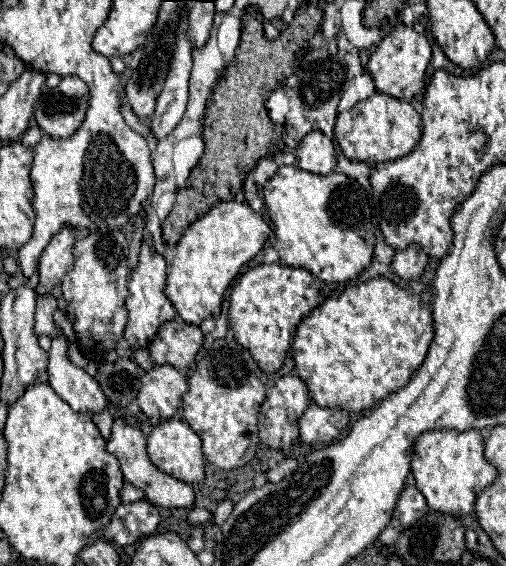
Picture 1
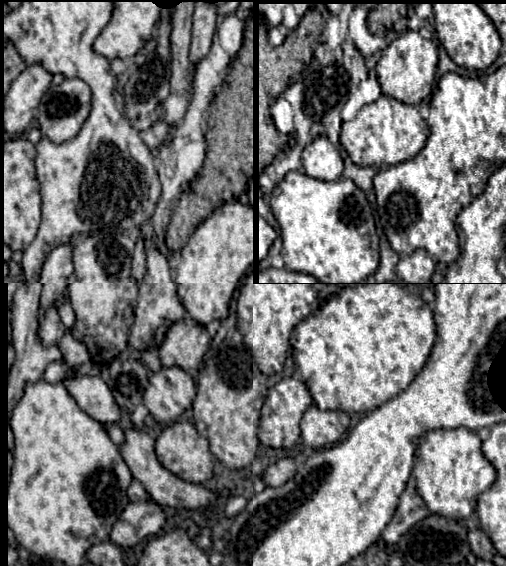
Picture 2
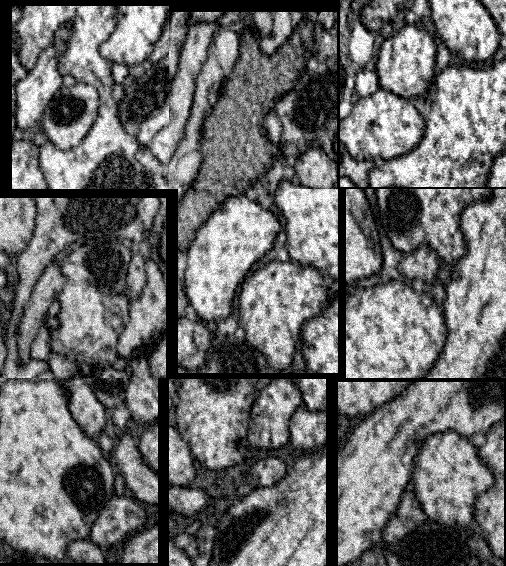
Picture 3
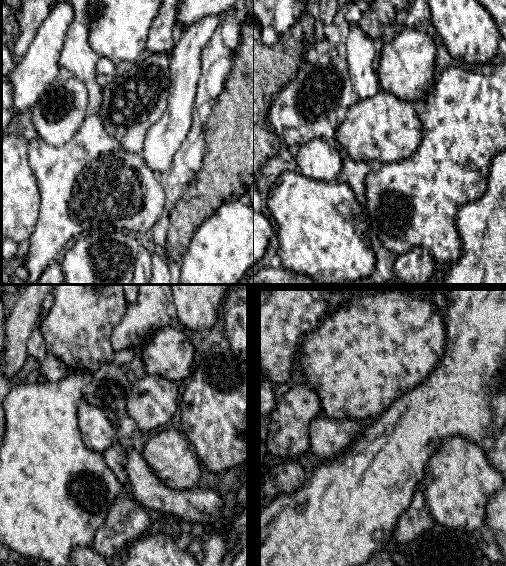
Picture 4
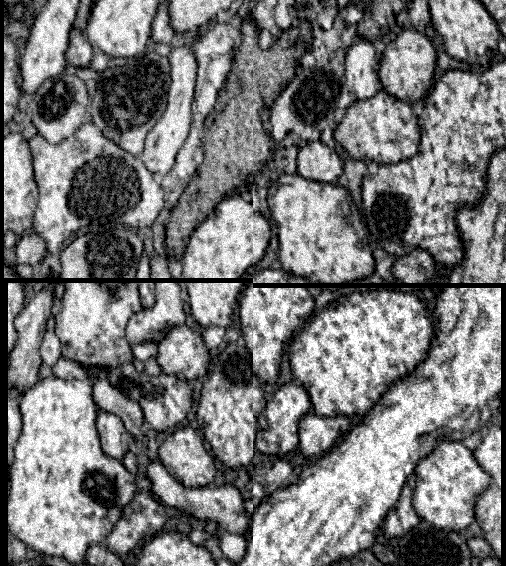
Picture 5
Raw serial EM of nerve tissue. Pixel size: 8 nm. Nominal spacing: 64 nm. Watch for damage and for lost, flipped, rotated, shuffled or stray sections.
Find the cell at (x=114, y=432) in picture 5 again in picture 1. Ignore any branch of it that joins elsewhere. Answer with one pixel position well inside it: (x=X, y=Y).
(x=73, y=384)

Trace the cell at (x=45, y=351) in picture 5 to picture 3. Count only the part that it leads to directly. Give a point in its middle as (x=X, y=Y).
(x=40, y=350)

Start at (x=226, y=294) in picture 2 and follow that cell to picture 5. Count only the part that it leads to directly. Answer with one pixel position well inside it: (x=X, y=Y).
(x=234, y=239)

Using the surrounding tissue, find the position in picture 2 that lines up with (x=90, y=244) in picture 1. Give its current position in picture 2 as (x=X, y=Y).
(x=93, y=245)

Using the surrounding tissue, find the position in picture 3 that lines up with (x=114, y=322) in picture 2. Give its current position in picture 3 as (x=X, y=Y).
(x=104, y=331)

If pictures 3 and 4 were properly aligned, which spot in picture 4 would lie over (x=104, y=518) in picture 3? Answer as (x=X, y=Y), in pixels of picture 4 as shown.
(x=108, y=524)

